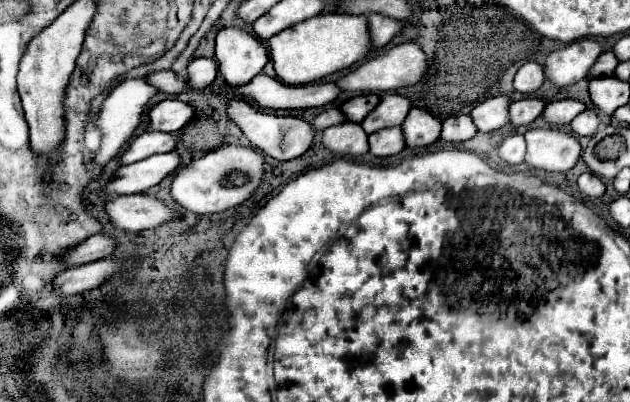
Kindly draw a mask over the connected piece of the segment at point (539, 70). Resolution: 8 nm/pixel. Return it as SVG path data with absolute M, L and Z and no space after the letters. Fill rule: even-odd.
M527 61L515 75L515 91L527 95L527 93L533 93L537 91L545 81L545 73L543 73L543 67L535 61Z

